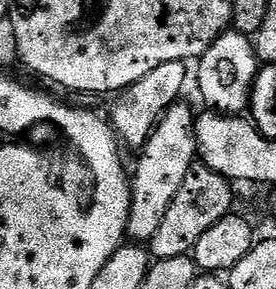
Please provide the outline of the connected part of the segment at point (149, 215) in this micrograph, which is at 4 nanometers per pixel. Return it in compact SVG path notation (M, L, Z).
M185 103L172 105L153 128L147 143L139 150L141 157L137 161L137 170L131 173L131 211L125 228L126 238L133 243L148 243L151 235L163 224L163 215L175 199L175 191L183 187L187 171L198 160L196 131L194 129L195 113Z

